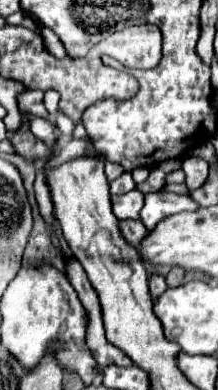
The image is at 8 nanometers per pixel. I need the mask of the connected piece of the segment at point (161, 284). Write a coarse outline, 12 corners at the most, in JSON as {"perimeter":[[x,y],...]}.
{"perimeter":[[149,276],[149,291],[154,302],[167,290],[165,276]]}

